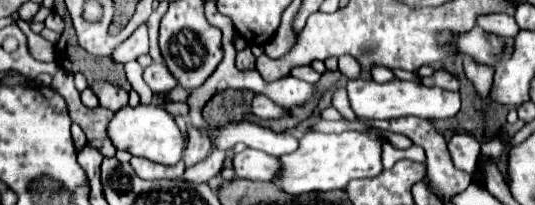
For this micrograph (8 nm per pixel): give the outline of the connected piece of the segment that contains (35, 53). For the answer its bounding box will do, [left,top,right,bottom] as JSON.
[17,20,55,62]

